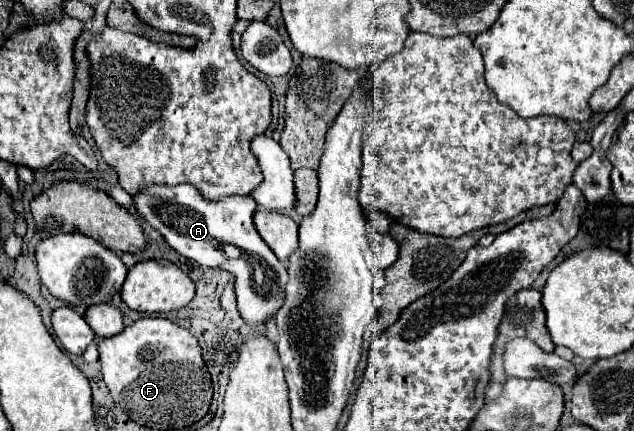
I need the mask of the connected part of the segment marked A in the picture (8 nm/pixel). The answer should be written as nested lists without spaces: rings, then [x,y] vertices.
[[[189,184],[151,186],[135,196],[135,208],[181,256],[201,266],[227,270],[235,276],[235,290],[239,294],[237,308],[247,324],[267,324],[283,306],[289,274],[253,226],[257,204],[251,196],[229,196],[223,202],[207,202]]]

